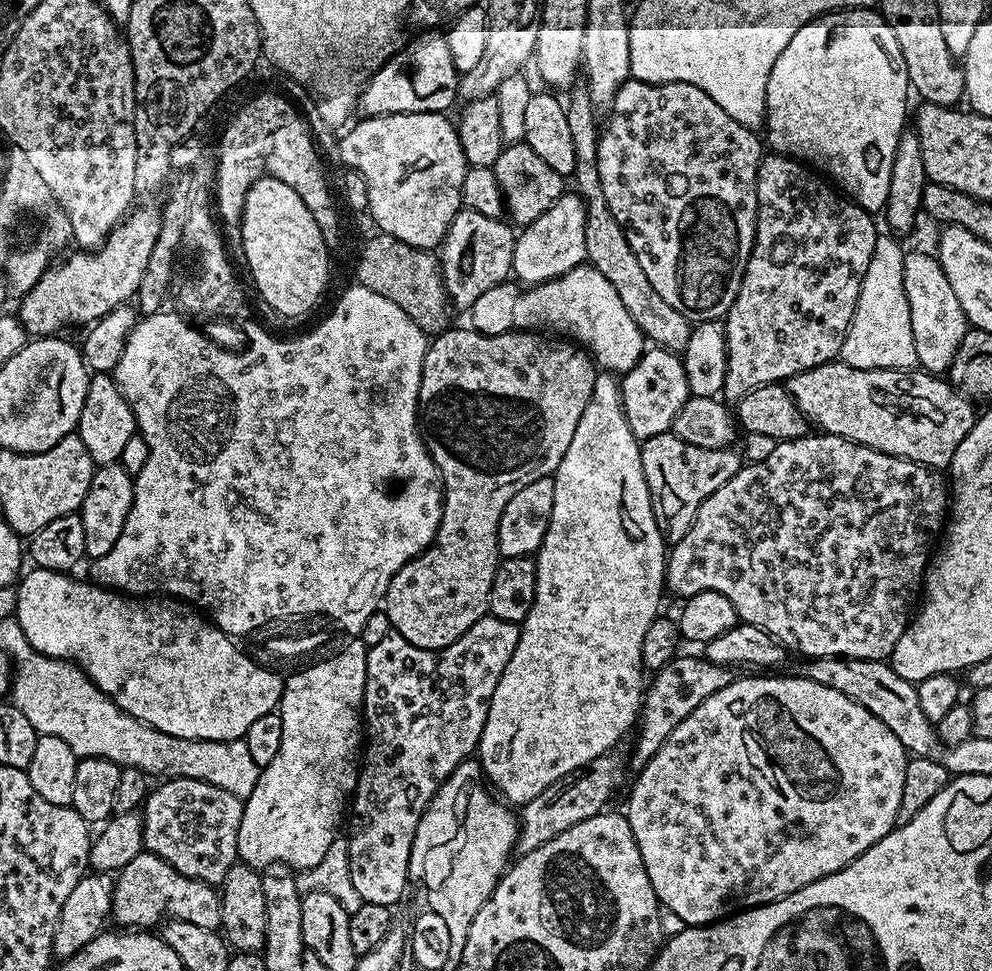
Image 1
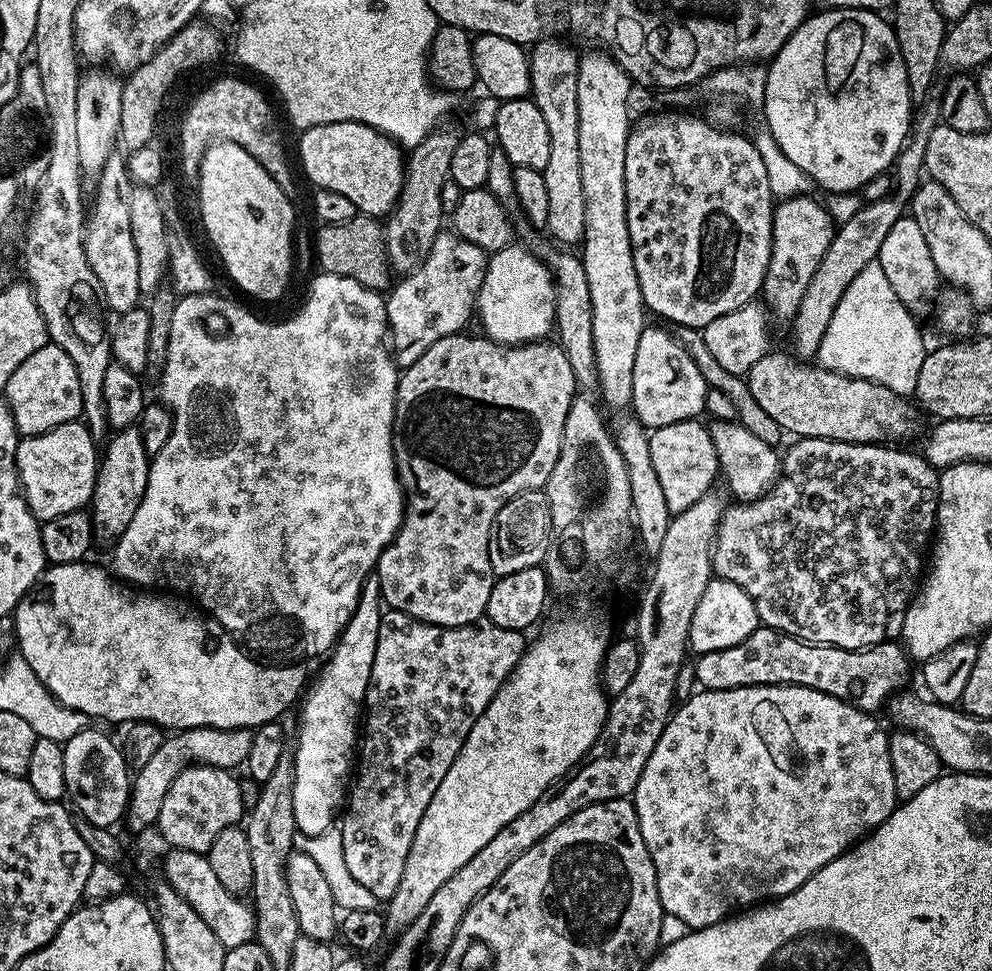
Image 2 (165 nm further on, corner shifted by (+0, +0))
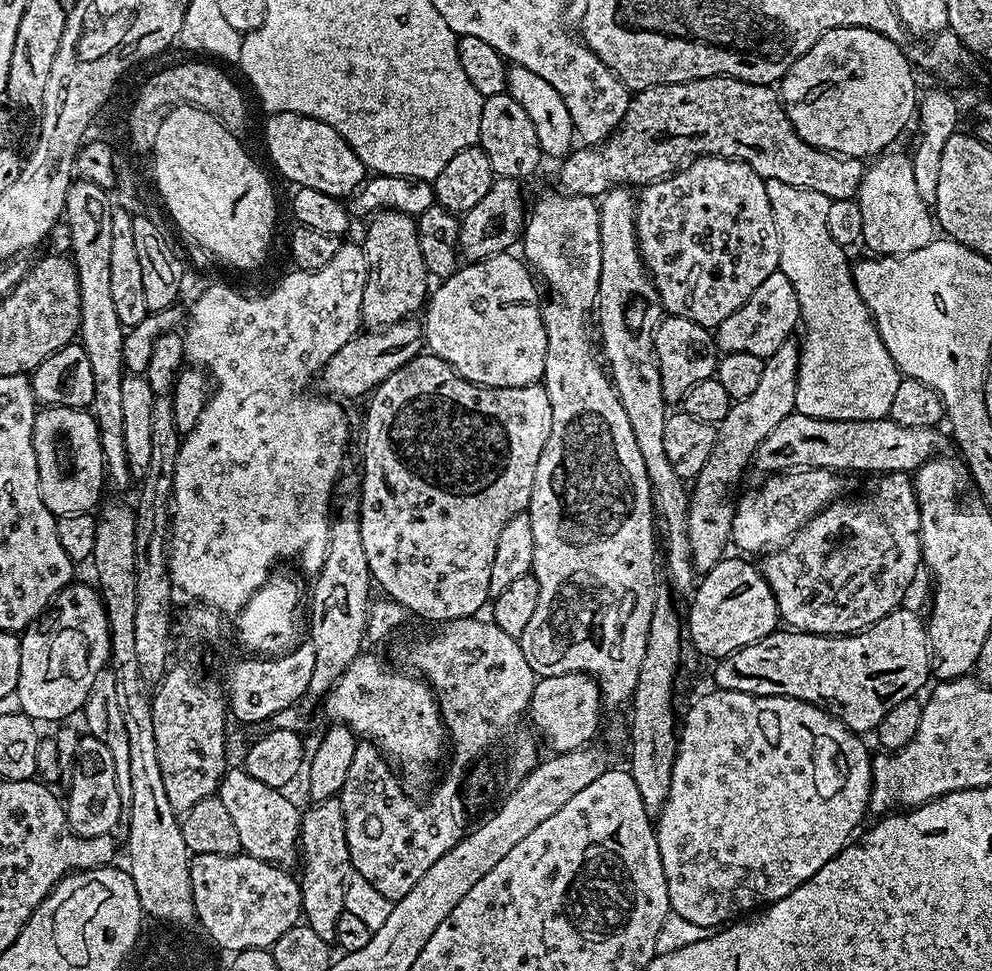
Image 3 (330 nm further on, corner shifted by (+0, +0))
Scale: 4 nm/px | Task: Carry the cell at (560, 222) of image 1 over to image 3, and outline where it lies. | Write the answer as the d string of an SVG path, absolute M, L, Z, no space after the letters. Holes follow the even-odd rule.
M500 252L497 256L479 260L477 264L457 267L456 273L447 277L437 292L435 289L431 293L423 313L425 316L422 316L427 351L445 360L462 378L484 388L526 386L544 378L548 339L544 329L544 313L537 307L542 296L536 293L538 284L527 263L519 255L512 255Z

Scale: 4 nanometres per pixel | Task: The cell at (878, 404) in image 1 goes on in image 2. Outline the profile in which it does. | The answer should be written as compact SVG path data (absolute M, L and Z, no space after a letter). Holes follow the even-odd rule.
M769 350L754 366L750 366L746 381L750 392L758 401L758 406L778 422L785 433L793 432L796 438L822 438L823 440L841 440L851 444L878 444L893 436L900 442L903 436L912 436L920 428L922 412L911 399L899 396L885 384L875 384L869 380L859 380L853 376L844 376L841 372L831 372L812 362L805 362L787 351Z

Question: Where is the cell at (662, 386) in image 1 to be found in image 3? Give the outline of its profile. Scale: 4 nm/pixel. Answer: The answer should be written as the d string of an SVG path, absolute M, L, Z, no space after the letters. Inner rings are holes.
M665 315L656 327L656 366L665 401L683 401L686 390L703 380L713 379L718 363L718 349L713 333L690 318Z

